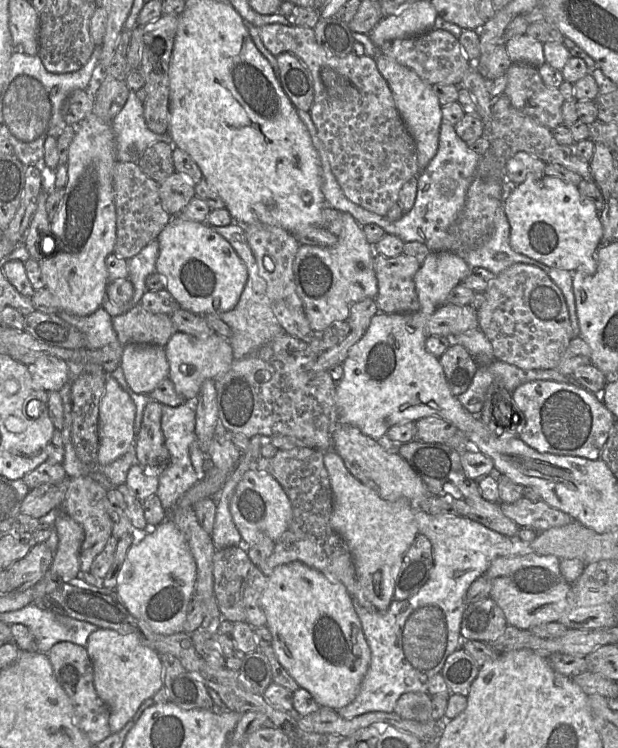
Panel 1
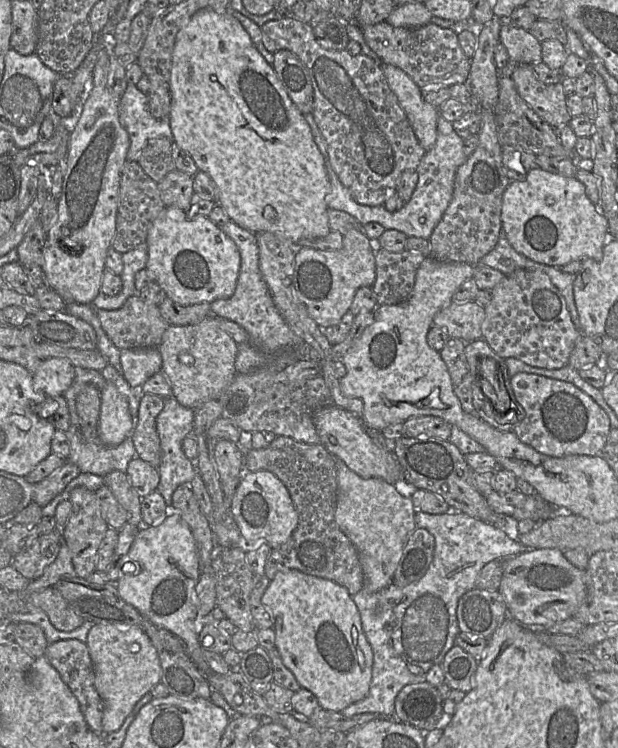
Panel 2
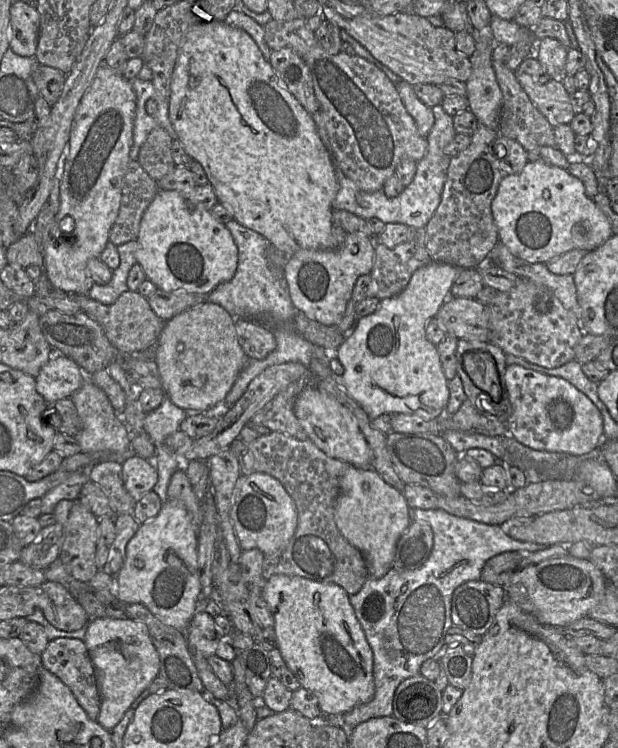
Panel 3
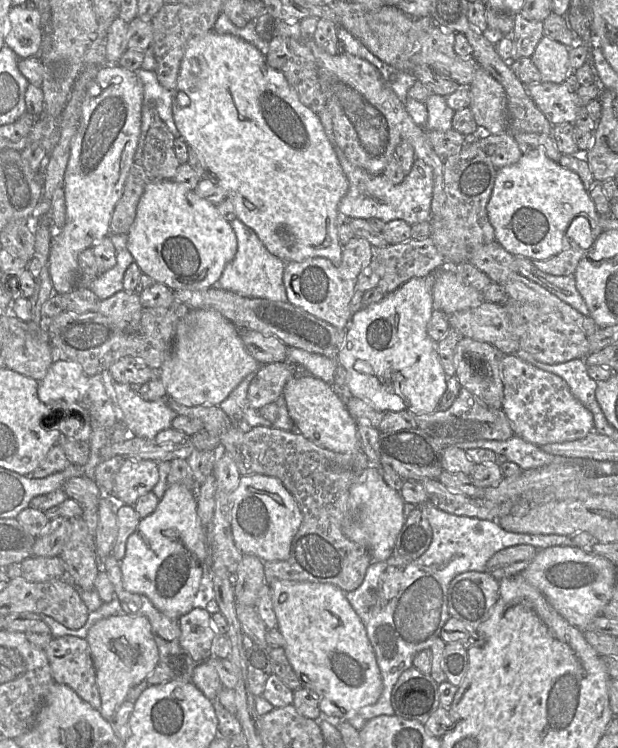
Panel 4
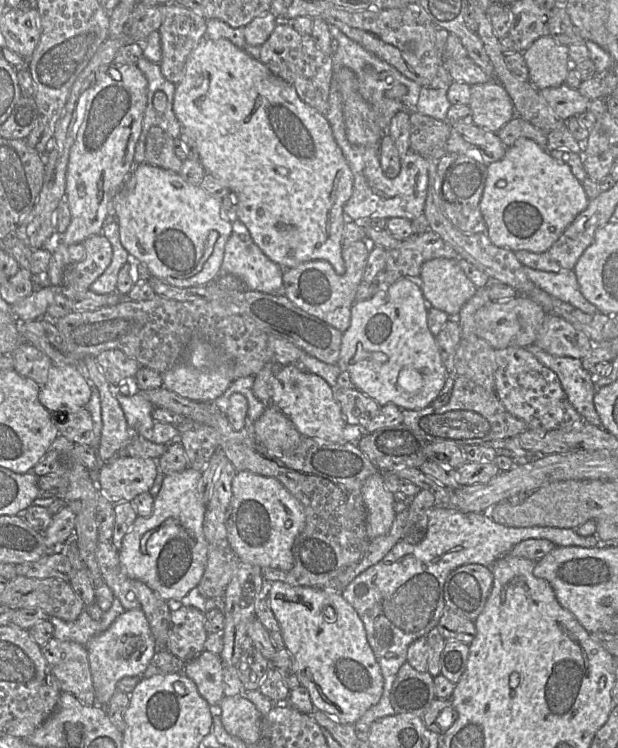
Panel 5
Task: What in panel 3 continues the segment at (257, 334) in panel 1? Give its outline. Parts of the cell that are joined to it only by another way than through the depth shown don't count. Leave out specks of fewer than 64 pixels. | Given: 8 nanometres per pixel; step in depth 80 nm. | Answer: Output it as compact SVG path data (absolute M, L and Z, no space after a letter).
M234 219L225 225L238 247L238 266L233 278L216 286L207 295L207 301L220 305L235 319L268 319L269 329L277 342L276 349L265 359L248 359L225 399L226 406L230 408L244 395L251 381L266 368L287 362L298 362L309 368L313 358L323 358L324 348L313 345L297 332L294 317L301 311L292 303L284 271L273 272L268 264L266 251L269 241Z

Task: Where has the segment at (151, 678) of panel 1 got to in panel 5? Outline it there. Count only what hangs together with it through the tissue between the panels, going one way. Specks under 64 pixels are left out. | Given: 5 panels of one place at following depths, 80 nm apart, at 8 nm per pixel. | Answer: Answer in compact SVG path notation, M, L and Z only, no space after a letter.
M133 609L120 614L108 629L91 638L86 649L96 705L106 707L122 678L144 673L157 651L157 646L144 612Z

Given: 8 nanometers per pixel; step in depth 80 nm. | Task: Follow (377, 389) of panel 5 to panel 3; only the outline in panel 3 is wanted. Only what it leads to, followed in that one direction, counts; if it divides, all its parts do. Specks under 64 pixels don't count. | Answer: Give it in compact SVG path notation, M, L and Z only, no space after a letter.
M435 261L419 268L400 294L380 300L374 313L356 321L352 334L338 348L336 359L345 369L341 387L362 407L370 420L383 414L417 415L424 420L435 420L446 413L448 380L442 369L437 346L426 338L426 325L436 318L445 301L452 297L451 289L461 270L460 267Z

